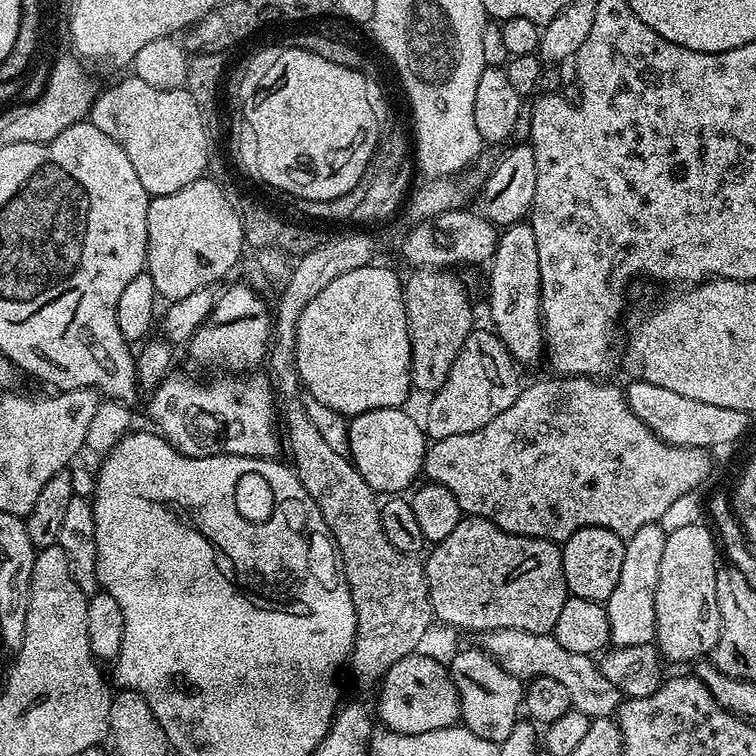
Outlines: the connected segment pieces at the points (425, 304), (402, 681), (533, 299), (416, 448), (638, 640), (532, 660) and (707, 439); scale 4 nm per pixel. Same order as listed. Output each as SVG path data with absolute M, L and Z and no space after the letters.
M418 268L409 271L404 285L404 305L408 319L408 333L412 343L412 387L418 393L431 394L437 392L446 382L446 374L450 374L450 366L454 366L454 358L458 358L458 350L462 350L462 342L471 334L474 321L472 321L472 300L464 289L464 284L455 276L455 271L445 268Z
M411 654L388 666L382 673L380 697L376 700L376 712L385 729L403 736L438 732L453 727L460 720L460 700L456 697L456 688L452 685L449 669L441 661L423 654Z
M531 223L509 224L499 233L496 253L490 261L492 273L488 276L488 312L492 315L491 327L517 365L532 364L546 352L546 333L540 311L540 271L538 270L538 246L534 242Z
M404 408L370 410L351 417L347 424L347 455L358 470L358 474L362 474L364 481L372 487L373 492L404 494L421 479L424 470L426 433L421 421L417 417L415 420L408 410Z
M659 523L642 526L633 536L627 537L622 558L622 575L614 594L606 602L608 621L610 622L609 641L617 648L626 646L649 645L656 630L654 614L654 594L658 584L658 566L662 566L662 550L666 550L668 533Z
M499 628L493 632L479 633L478 640L482 651L511 676L518 676L524 682L533 676L545 676L554 678L554 682L562 682L562 686L566 686L566 694L570 694L573 709L589 718L611 717L622 703L621 692L602 678L599 667L589 657L558 646L556 637L551 634L539 636L524 630Z
M633 379L632 385L627 385L626 395L628 405L634 414L638 414L638 418L642 418L642 422L656 436L668 444L677 444L685 448L689 445L720 443L721 441L731 440L736 436L740 429L744 428L746 416L741 415L740 410L730 410L724 406L710 406L710 402L698 402L698 398L685 398L682 394L677 394L675 390L666 390L663 386L654 386L645 380Z

